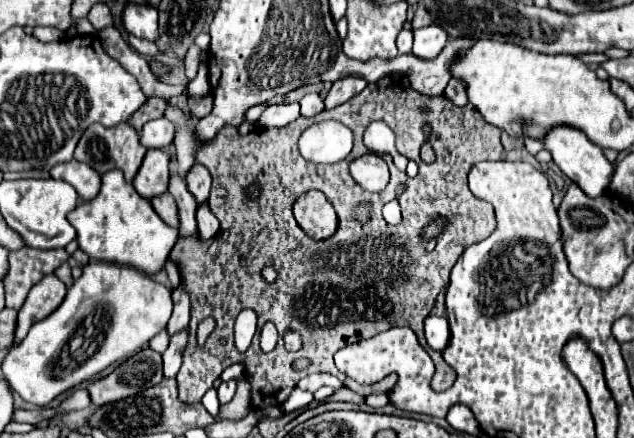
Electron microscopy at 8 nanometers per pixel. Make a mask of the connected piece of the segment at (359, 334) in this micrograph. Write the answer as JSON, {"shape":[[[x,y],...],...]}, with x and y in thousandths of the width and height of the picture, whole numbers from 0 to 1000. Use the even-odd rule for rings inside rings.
{"shape":[[[639,174],[601,178],[598,187],[582,192],[566,219],[554,224],[547,237],[538,237],[525,251],[509,251],[509,256],[503,256],[503,265],[494,265],[494,269],[472,265],[465,279],[453,283],[450,292],[405,292],[405,297],[393,301],[390,311],[377,311],[374,292],[355,288],[333,320],[333,329],[317,338],[311,352],[311,370],[326,379],[336,402],[333,447],[326,461],[330,461],[330,475],[336,479],[336,489],[342,493],[342,502],[349,507],[349,525],[336,548],[314,548],[311,534],[301,539],[301,548],[282,548],[270,575],[270,594],[282,612],[289,658],[295,658],[295,671],[301,676],[298,776],[295,776],[295,795],[289,804],[289,836],[279,854],[285,918],[295,918],[295,922],[314,918],[320,909],[320,900],[333,886],[336,868],[358,836],[364,836],[371,826],[386,826],[386,849],[390,849],[393,877],[396,877],[396,922],[405,936],[446,922],[450,909],[456,904],[456,895],[465,886],[465,877],[478,858],[494,854],[494,849],[519,849],[519,854],[532,858],[547,886],[554,886],[557,895],[563,895],[569,904],[614,900],[614,890],[623,881],[628,868],[626,854],[617,852],[610,863],[598,868],[595,877],[569,881],[560,868],[554,868],[550,858],[541,858],[528,840],[525,808],[535,795],[541,795],[544,785],[554,785],[569,772],[585,772],[585,767],[591,767],[604,753],[614,753],[620,744],[645,744],[664,776],[664,790],[674,795],[680,822],[686,826],[686,858],[680,872],[683,890],[699,895],[699,890],[711,886],[718,872],[718,845],[699,822],[696,804],[686,804],[683,795],[670,790],[674,781],[667,767],[667,731],[680,717],[692,667],[708,648],[708,621],[718,607],[727,575],[733,575],[733,566],[740,566],[743,557],[759,553],[781,525],[781,484],[778,484],[774,466],[768,466],[765,457],[756,457],[752,447],[743,443],[743,434],[737,425],[737,397],[740,397],[743,379],[759,365],[790,365],[790,361],[793,361],[793,333],[790,333],[787,292],[781,292],[778,283],[768,283],[762,274],[762,265],[756,256],[749,256],[749,247],[743,237],[724,247],[699,219],[686,219],[686,224],[667,219],[645,196]],[[494,274],[532,274],[532,279],[544,283],[547,292],[554,292],[560,324],[557,324],[554,352],[549,352],[544,365],[538,365],[532,374],[497,374],[497,370],[481,365],[472,352],[468,320],[472,320],[475,301],[494,283]],[[591,274],[604,274],[607,283],[614,283],[614,292],[626,311],[626,347],[639,352],[642,361],[655,361],[661,374],[661,397],[655,406],[645,406],[639,393],[626,388],[626,379],[620,374],[620,361],[614,352],[601,352],[617,388],[617,411],[614,411],[614,425],[595,443],[566,429],[566,420],[550,397],[550,374],[576,347],[573,301]],[[667,283],[680,283],[680,297],[683,297],[677,324],[680,324],[680,333],[686,333],[683,342],[686,342],[689,361],[680,374],[670,374],[661,356],[664,329],[670,324],[670,311],[664,301]],[[399,416],[405,416],[412,425],[412,447],[402,461],[386,452],[386,425],[393,425]],[[629,416],[642,420],[642,434],[632,447],[623,443],[623,429]],[[494,429],[506,434],[516,447],[516,457],[525,466],[532,498],[535,498],[532,530],[522,543],[506,548],[506,553],[491,548],[475,525],[475,516],[468,511],[468,502],[462,493],[465,452],[472,452],[475,443],[481,443]],[[623,452],[632,466],[636,502],[629,516],[614,516],[601,493],[601,475],[607,461],[623,457]],[[569,457],[582,457],[591,479],[591,489],[579,516],[569,516],[566,507],[560,507],[554,498],[554,475]],[[686,493],[705,493],[711,502],[711,516],[696,539],[689,539],[677,553],[667,553],[664,521],[677,507],[677,498],[686,498]],[[333,603],[352,603],[352,621],[339,621],[339,612],[333,612]],[[418,607],[437,612],[434,648],[424,648],[415,639],[412,616]],[[386,703],[396,703],[405,712],[405,758],[402,758],[402,772],[399,772],[393,799],[386,808],[374,808],[374,795],[368,781],[368,740],[371,740],[374,717]],[[326,721],[336,721],[342,740],[339,740],[339,753],[333,758],[333,767],[326,772],[326,781],[320,785],[320,795],[311,795],[311,781],[308,781],[311,740]],[[421,731],[427,731],[440,758],[440,781],[437,781],[434,799],[427,799],[424,808],[418,808],[405,785],[412,749],[418,744]],[[450,749],[468,753],[478,767],[478,795],[468,808],[459,808],[446,795],[443,767],[446,767]],[[468,817],[487,817],[491,836],[475,849],[462,845],[462,822],[468,822]]]}

